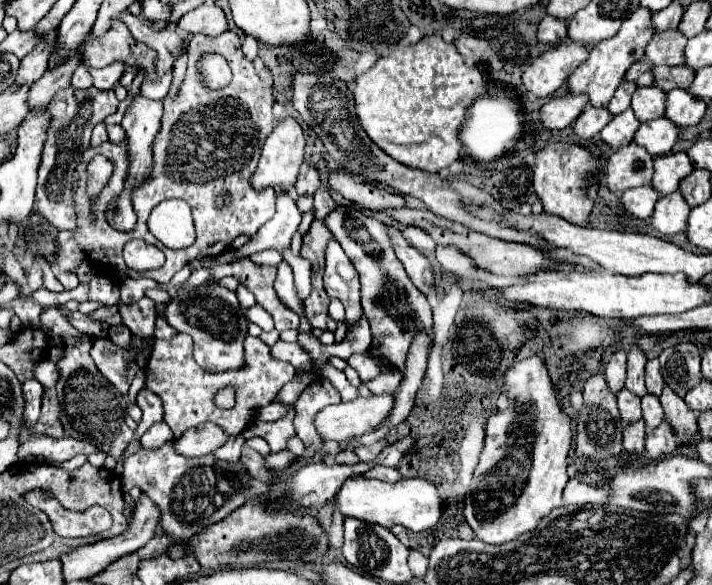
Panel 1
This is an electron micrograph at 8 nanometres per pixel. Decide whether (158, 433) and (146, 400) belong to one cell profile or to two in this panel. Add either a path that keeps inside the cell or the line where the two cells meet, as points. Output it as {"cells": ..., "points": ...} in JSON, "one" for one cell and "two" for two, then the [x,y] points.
{"cells":"two","points":[[142,446],[142,435],[144,435],[144,433],[154,423],[162,422],[164,420]]}

